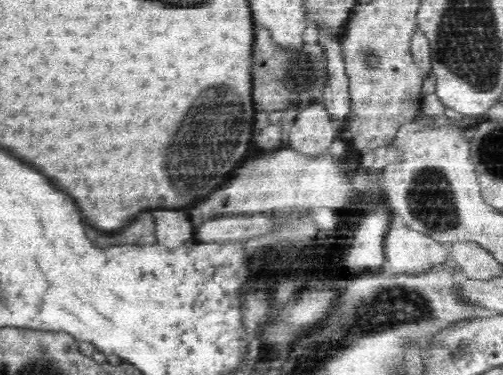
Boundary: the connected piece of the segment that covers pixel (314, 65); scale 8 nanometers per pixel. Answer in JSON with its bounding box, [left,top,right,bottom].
[251,24,329,112]

